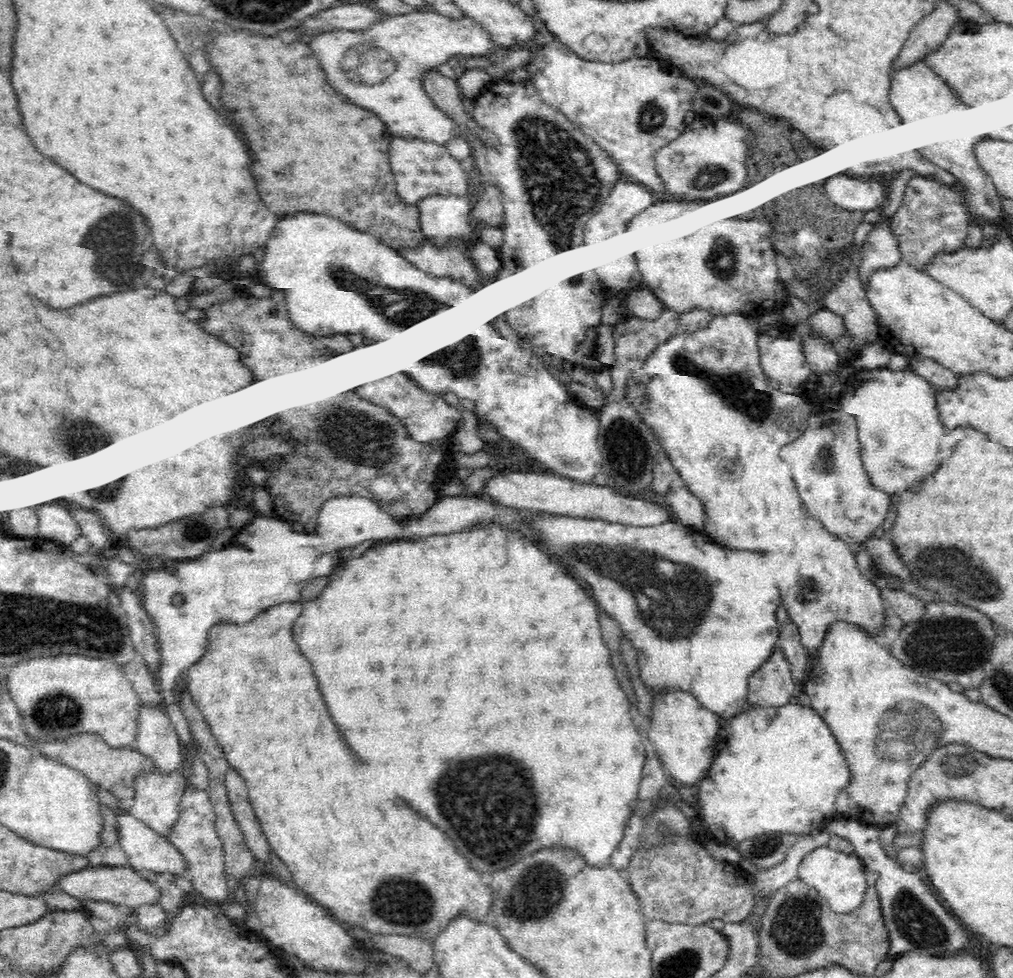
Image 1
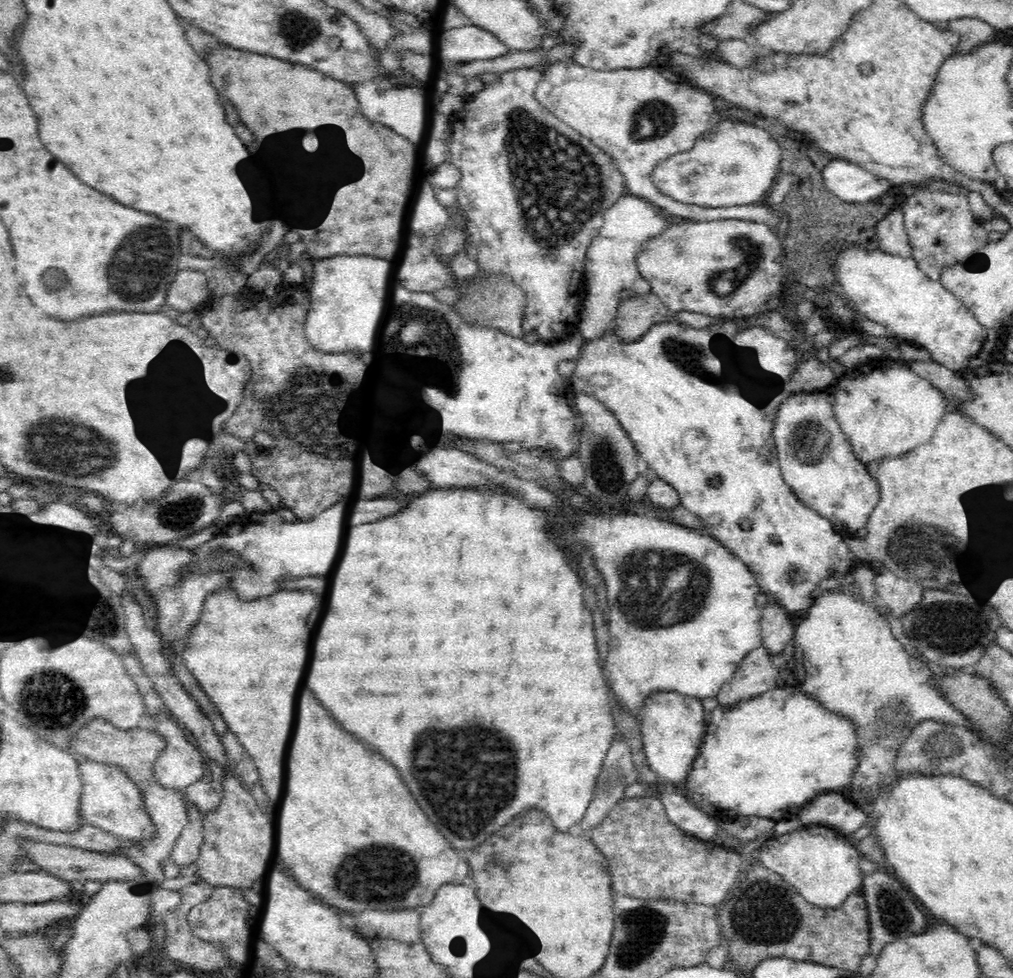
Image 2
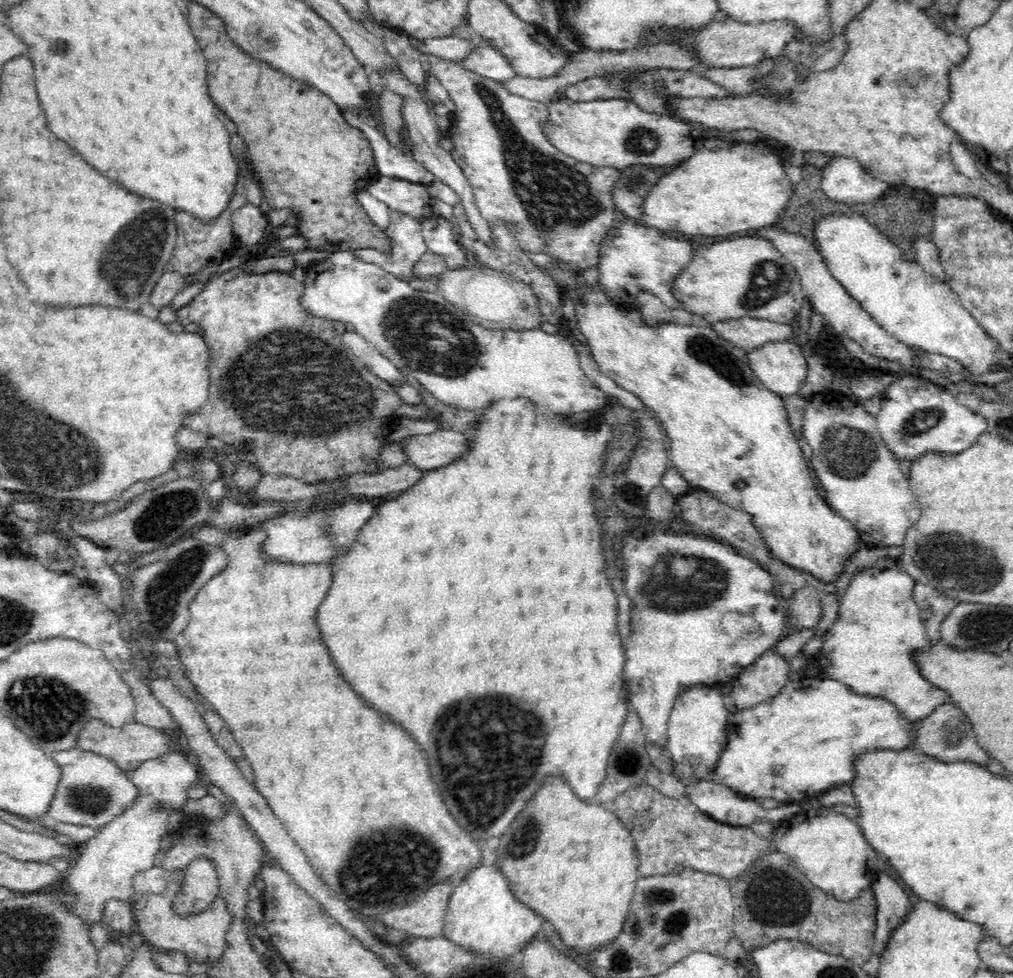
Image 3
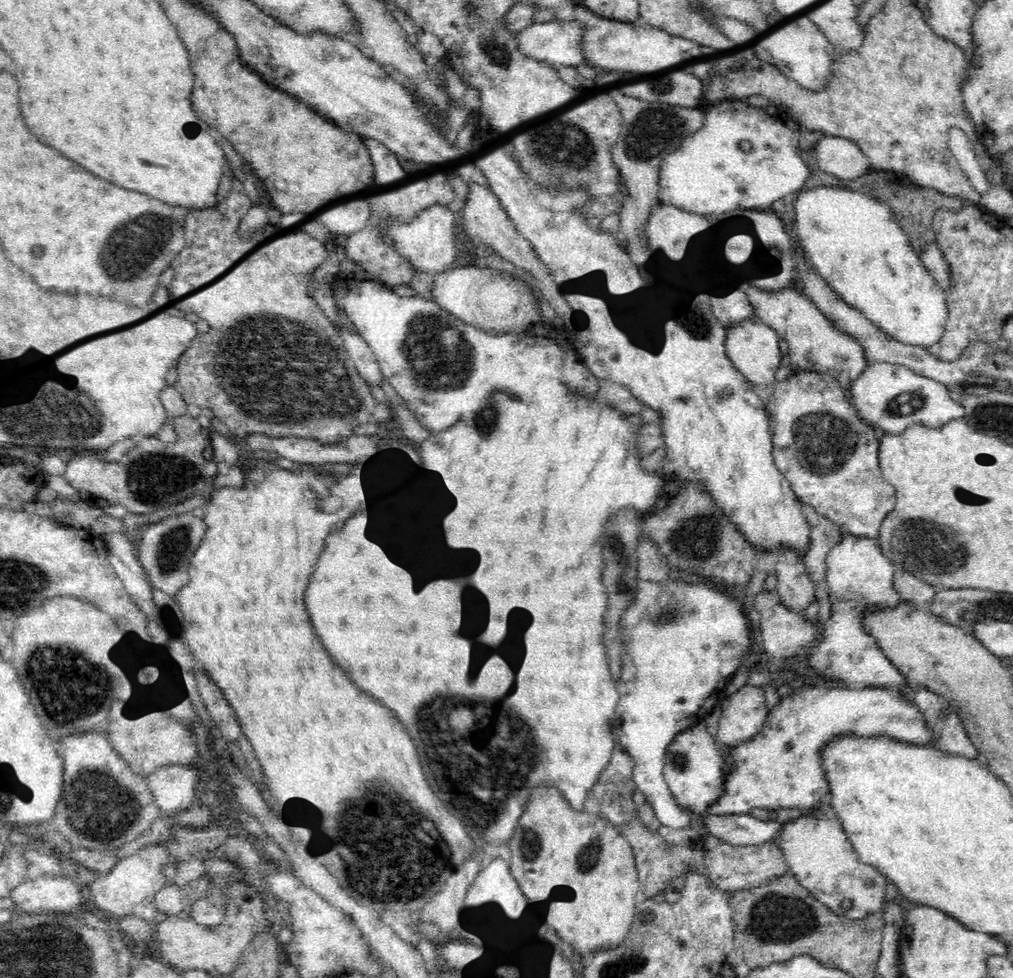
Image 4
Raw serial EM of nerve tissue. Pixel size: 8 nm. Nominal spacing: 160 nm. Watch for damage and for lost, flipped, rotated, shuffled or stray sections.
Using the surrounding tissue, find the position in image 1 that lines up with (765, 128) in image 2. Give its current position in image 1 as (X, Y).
(755, 115)

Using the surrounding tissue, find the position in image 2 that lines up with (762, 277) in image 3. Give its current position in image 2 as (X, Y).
(748, 260)

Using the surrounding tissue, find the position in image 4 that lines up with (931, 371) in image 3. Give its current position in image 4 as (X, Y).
(907, 361)

